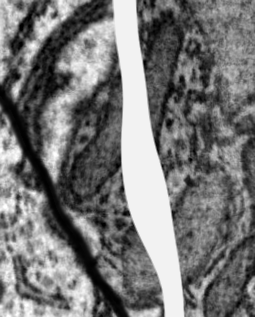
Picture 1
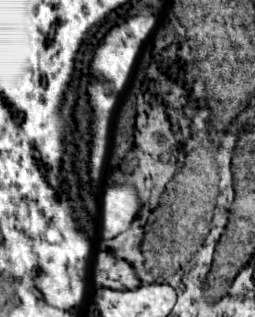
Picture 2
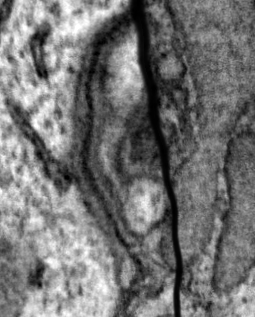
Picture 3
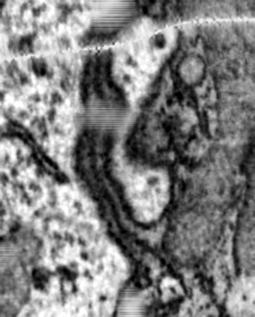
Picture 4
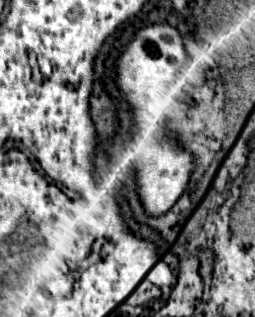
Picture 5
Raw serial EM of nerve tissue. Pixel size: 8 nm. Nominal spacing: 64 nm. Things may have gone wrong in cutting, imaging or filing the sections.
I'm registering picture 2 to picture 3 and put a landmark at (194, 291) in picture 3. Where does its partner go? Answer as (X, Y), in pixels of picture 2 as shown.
(192, 286)

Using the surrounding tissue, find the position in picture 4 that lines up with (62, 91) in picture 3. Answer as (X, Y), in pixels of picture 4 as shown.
(57, 91)

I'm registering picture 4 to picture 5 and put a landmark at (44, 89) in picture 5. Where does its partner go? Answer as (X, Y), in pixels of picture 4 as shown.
(47, 79)

